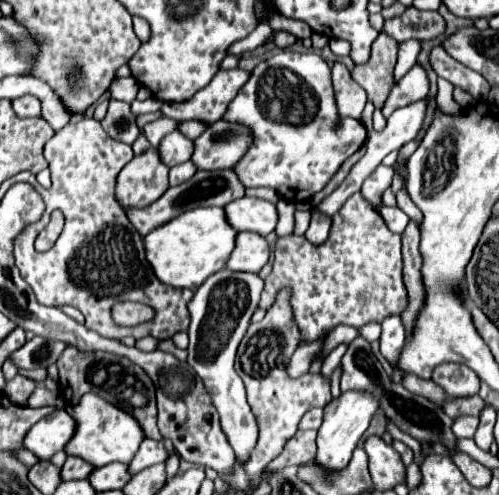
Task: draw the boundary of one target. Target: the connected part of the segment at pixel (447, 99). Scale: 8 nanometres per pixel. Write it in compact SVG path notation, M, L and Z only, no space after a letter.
M438 78L437 85L436 104L440 110L451 116L460 116L462 108L453 99L454 86L443 78Z

